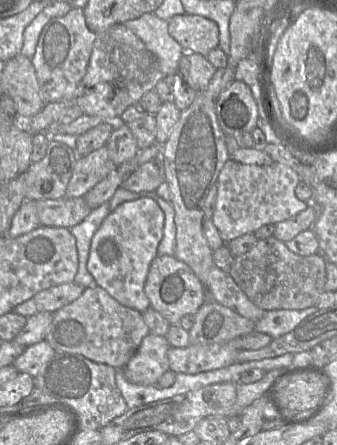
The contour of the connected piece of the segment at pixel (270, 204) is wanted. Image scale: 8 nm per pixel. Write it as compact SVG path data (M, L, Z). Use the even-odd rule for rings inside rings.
M229 159L217 179L217 197L215 210L212 216L214 225L225 243L247 233L254 233L266 224L277 224L294 217L305 210L306 202L299 200L295 194L295 188L300 182L300 176L289 166L274 162L269 166L249 165Z

